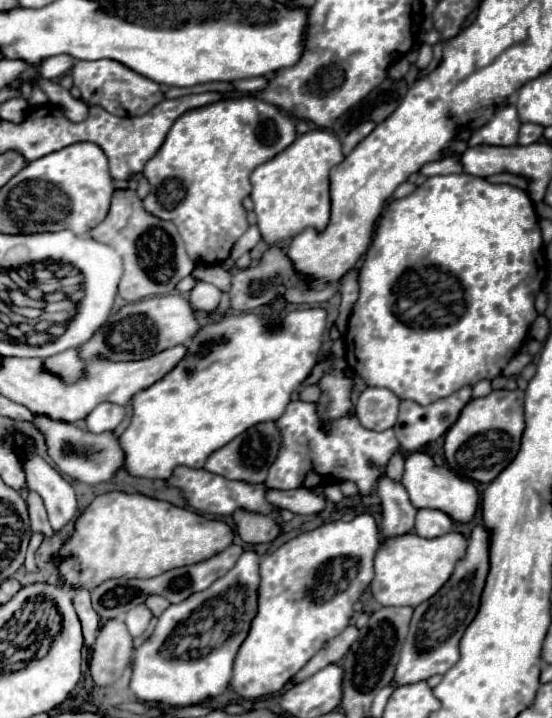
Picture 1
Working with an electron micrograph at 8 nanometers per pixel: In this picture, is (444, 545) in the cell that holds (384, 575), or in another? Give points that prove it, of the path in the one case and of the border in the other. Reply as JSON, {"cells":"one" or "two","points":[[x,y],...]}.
{"cells":"one","points":[[422,564]]}

